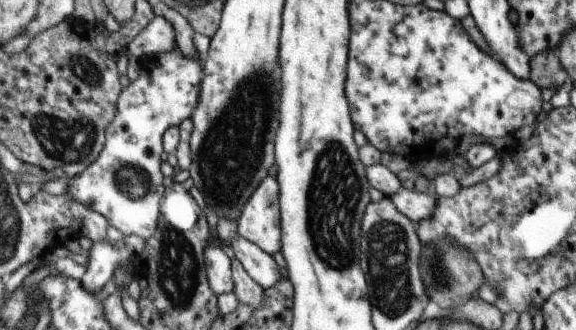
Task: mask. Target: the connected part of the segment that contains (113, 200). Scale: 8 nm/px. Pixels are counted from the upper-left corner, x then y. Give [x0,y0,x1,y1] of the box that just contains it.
[66,47,203,240]

